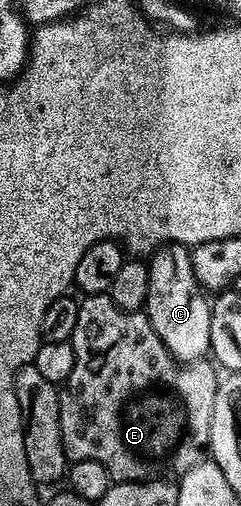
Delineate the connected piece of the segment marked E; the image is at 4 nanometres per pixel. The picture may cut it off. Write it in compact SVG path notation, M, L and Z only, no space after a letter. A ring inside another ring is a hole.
M108 294L87 296L79 303L76 330L69 341L76 354L76 366L72 366L72 374L60 388L60 430L67 461L100 462L114 482L144 480L157 473L158 463L168 459L170 451L185 440L209 445L219 369L206 358L179 364L152 330L145 311L120 310Z

